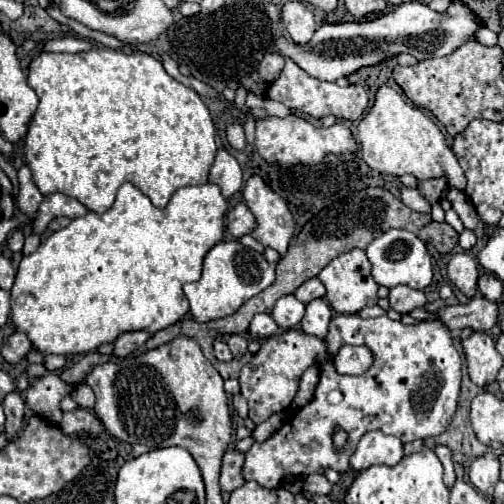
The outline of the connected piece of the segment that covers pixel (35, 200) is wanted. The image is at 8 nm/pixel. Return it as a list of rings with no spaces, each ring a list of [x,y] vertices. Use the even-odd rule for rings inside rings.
[[[21,166],[19,172],[17,172],[17,178],[19,178],[19,194],[17,194],[17,206],[23,214],[27,214],[29,218],[35,216],[41,200],[43,200],[43,194],[39,192],[39,188],[35,186],[33,178],[31,178],[31,170],[27,166]]]

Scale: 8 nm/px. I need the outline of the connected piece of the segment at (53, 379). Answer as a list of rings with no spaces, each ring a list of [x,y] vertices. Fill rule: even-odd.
[[[55,372],[33,380],[27,390],[27,404],[35,414],[41,414],[45,420],[57,424],[57,408],[63,396],[69,394],[69,382],[63,382]]]

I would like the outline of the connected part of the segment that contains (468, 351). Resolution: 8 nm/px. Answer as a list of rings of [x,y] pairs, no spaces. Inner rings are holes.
[[[473,332],[469,338],[461,340],[469,378],[477,386],[487,386],[495,380],[497,370],[501,368],[501,356],[495,350],[495,342],[485,332]]]

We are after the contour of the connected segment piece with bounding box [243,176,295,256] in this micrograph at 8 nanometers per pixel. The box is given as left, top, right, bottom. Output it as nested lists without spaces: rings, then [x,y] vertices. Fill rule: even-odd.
[[[251,176],[247,180],[243,196],[257,218],[257,228],[251,236],[265,248],[273,248],[285,256],[295,234],[295,220],[287,204],[259,176]]]

